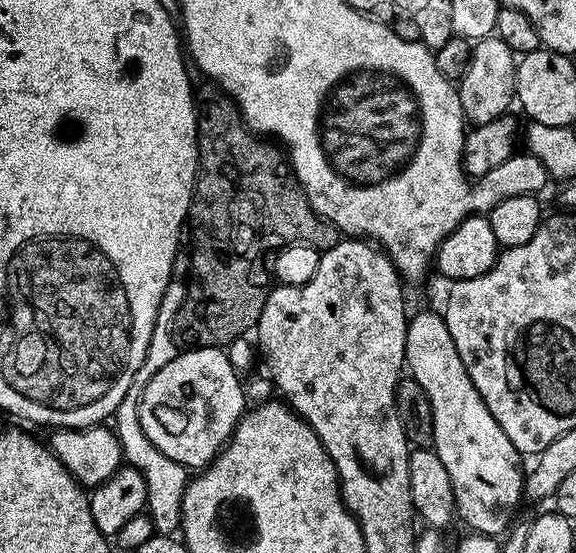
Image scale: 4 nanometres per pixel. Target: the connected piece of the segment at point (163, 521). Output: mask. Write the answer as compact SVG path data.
M179 249L172 261L172 273L168 285L164 289L164 297L160 301L160 309L156 317L156 325L152 329L152 341L148 345L146 360L136 369L136 377L132 377L132 385L128 393L124 393L124 401L120 403L112 416L112 427L121 445L123 460L136 468L145 479L147 514L153 522L157 535L173 536L181 526L181 509L183 494L189 483L190 475L187 468L171 458L165 457L144 434L140 426L139 405L140 397L148 381L168 361L172 361L180 353L179 344L174 342L174 318L186 296L186 284L190 278L190 256L185 250Z

